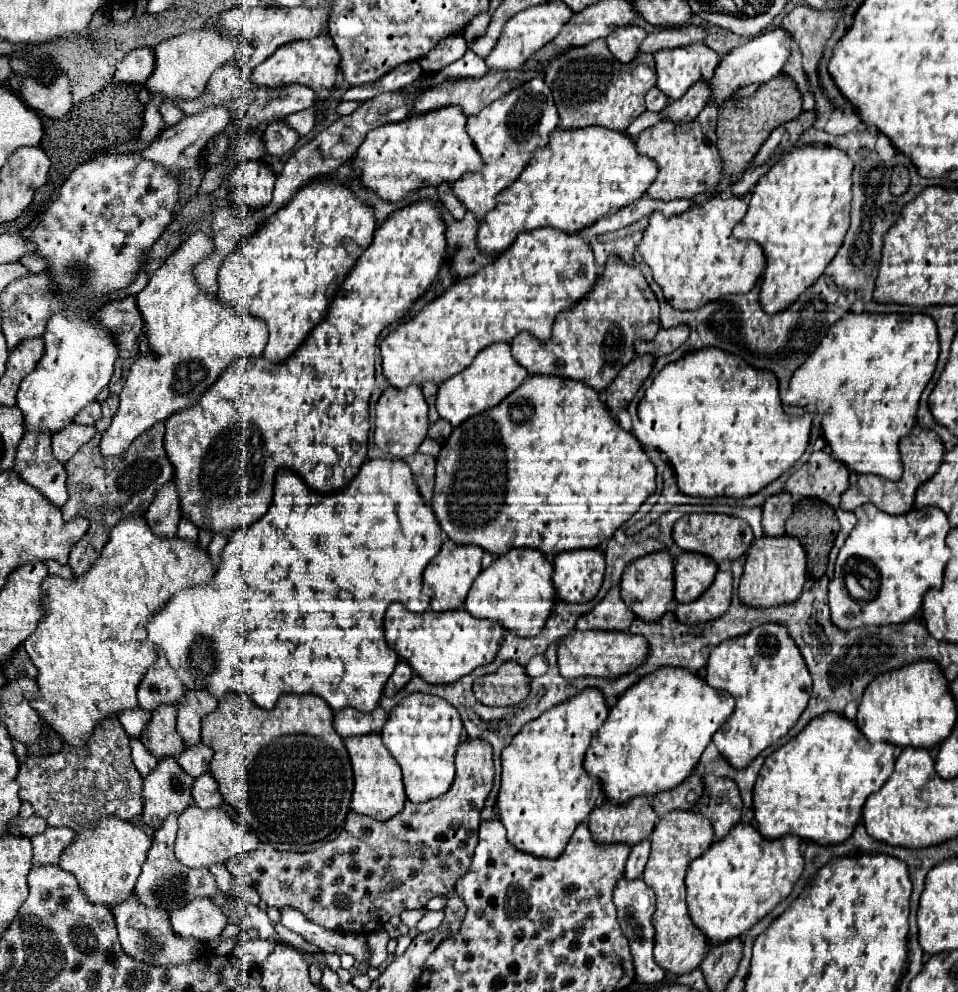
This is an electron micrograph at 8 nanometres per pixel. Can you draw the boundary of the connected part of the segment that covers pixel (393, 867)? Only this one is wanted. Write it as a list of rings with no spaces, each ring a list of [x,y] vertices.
[[[468,739],[458,745],[456,779],[446,795],[426,803],[406,801],[404,811],[384,823],[350,811],[344,831],[334,841],[324,843],[322,847],[308,853],[276,851],[270,843],[262,843],[258,849],[232,857],[224,865],[232,873],[236,885],[252,885],[268,907],[294,907],[304,913],[306,919],[326,929],[370,935],[382,929],[392,915],[402,913],[404,907],[420,909],[426,907],[432,897],[442,897],[454,891],[456,879],[462,877],[472,863],[472,853],[478,841],[476,833],[480,827],[480,811],[492,789],[492,779],[492,747],[486,741]]]

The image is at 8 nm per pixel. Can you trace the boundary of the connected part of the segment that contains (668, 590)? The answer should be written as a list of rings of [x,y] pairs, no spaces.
[[[668,551],[650,553],[646,557],[640,557],[632,561],[622,575],[620,581],[622,599],[628,605],[628,609],[640,617],[642,621],[660,621],[664,613],[672,607],[674,601],[674,559]]]

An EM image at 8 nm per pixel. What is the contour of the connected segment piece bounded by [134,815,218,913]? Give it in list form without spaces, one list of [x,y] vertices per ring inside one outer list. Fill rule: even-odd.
[[[172,815],[154,833],[152,847],[148,851],[144,865],[142,865],[142,873],[140,873],[140,877],[136,879],[136,885],[134,885],[134,895],[138,897],[140,903],[144,903],[146,907],[160,907],[168,913],[172,909],[184,907],[188,901],[192,901],[196,897],[212,897],[218,891],[214,877],[210,875],[208,869],[190,869],[174,857],[176,831],[178,831],[178,823],[176,823],[176,817]]]

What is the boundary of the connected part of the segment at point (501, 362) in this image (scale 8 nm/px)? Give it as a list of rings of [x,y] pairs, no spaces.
[[[494,343],[488,349],[480,351],[470,367],[466,367],[462,373],[454,375],[452,379],[448,379],[440,385],[438,397],[436,397],[438,415],[444,421],[448,421],[452,427],[462,425],[468,417],[496,407],[500,401],[504,401],[504,397],[508,397],[508,393],[518,389],[526,377],[528,377],[528,373],[512,357],[510,345]]]

